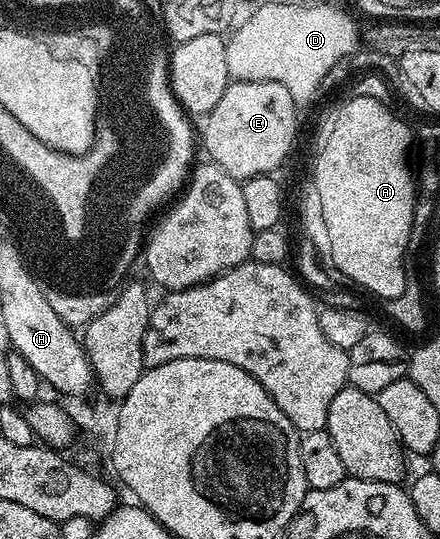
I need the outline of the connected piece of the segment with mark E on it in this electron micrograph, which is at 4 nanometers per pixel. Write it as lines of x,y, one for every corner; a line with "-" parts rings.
232,81
227,84
225,93
217,105
202,120
203,135
201,131
201,147
207,150
206,158
216,163
229,177
238,179
252,179
258,175
270,175
278,172
278,167
291,155
295,147
295,134
299,131
299,119
295,116
297,104
277,81

